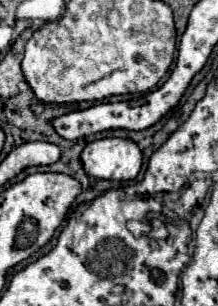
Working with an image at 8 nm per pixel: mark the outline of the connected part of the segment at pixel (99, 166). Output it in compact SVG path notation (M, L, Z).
M106 137L88 143L82 151L88 175L110 181L130 181L142 167L142 151L132 139Z

